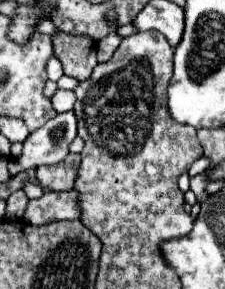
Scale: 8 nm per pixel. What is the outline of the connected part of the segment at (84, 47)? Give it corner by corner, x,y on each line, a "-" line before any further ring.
56,31
52,35
54,41
54,53
60,59
64,73
70,77
76,77
78,81
84,81
90,77
92,69
96,67
96,43
92,43
86,37
76,37
64,31

